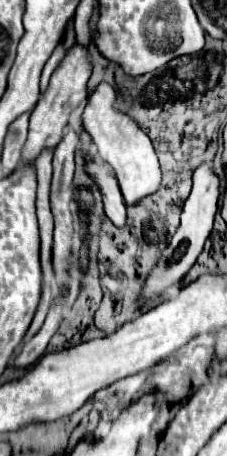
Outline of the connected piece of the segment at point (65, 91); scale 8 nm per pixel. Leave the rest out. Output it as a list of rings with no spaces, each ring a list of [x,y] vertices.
[[[75,44],[65,60],[61,62],[61,66],[53,72],[49,88],[45,90],[45,94],[39,98],[35,110],[31,112],[29,118],[29,138],[23,146],[23,154],[21,160],[29,160],[29,164],[35,164],[37,156],[43,150],[51,150],[55,152],[55,148],[59,146],[61,138],[63,138],[63,130],[69,124],[69,114],[73,108],[77,108],[77,104],[81,100],[87,98],[87,80],[91,76],[91,60],[89,60],[89,52],[85,48],[81,48],[79,44]]]

